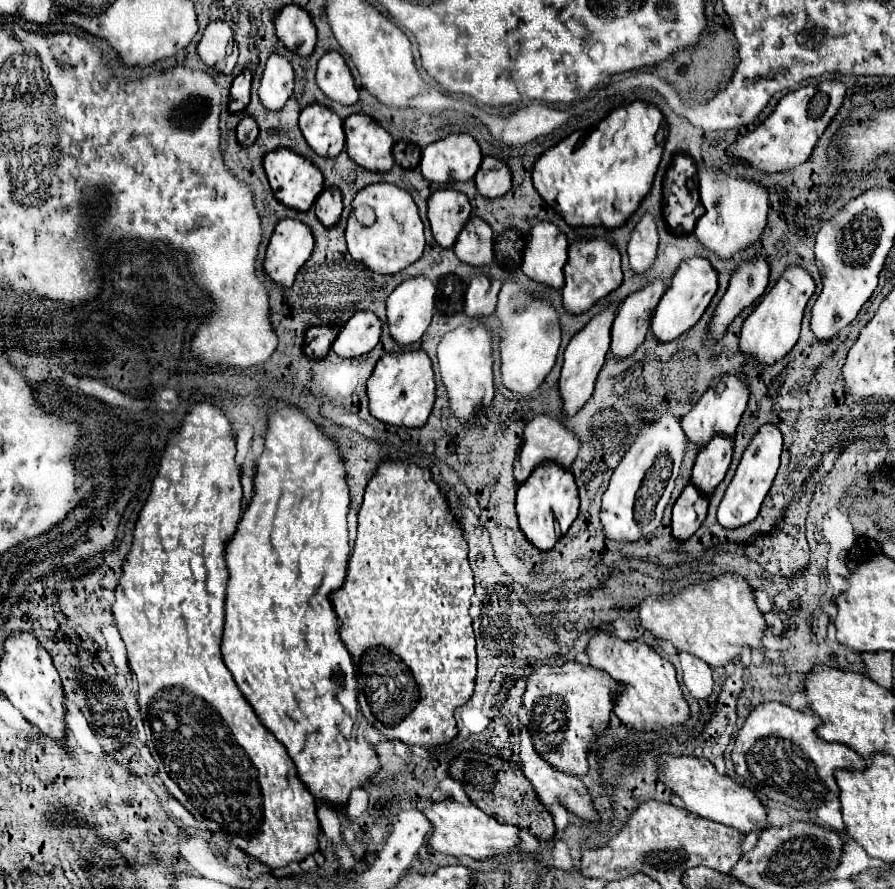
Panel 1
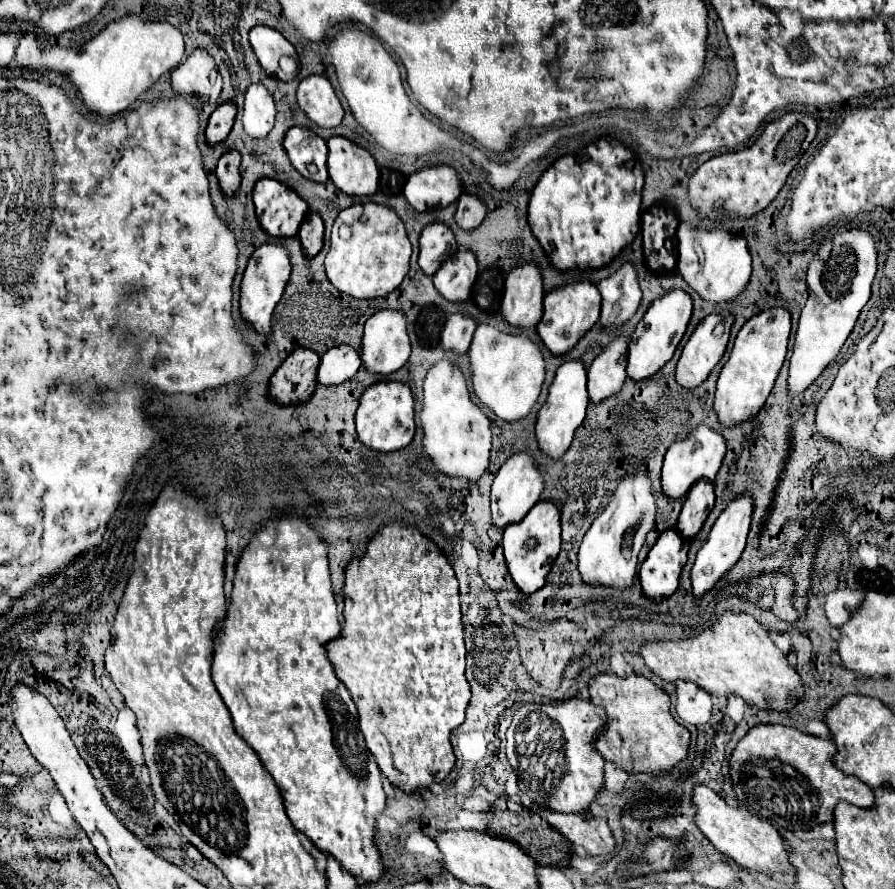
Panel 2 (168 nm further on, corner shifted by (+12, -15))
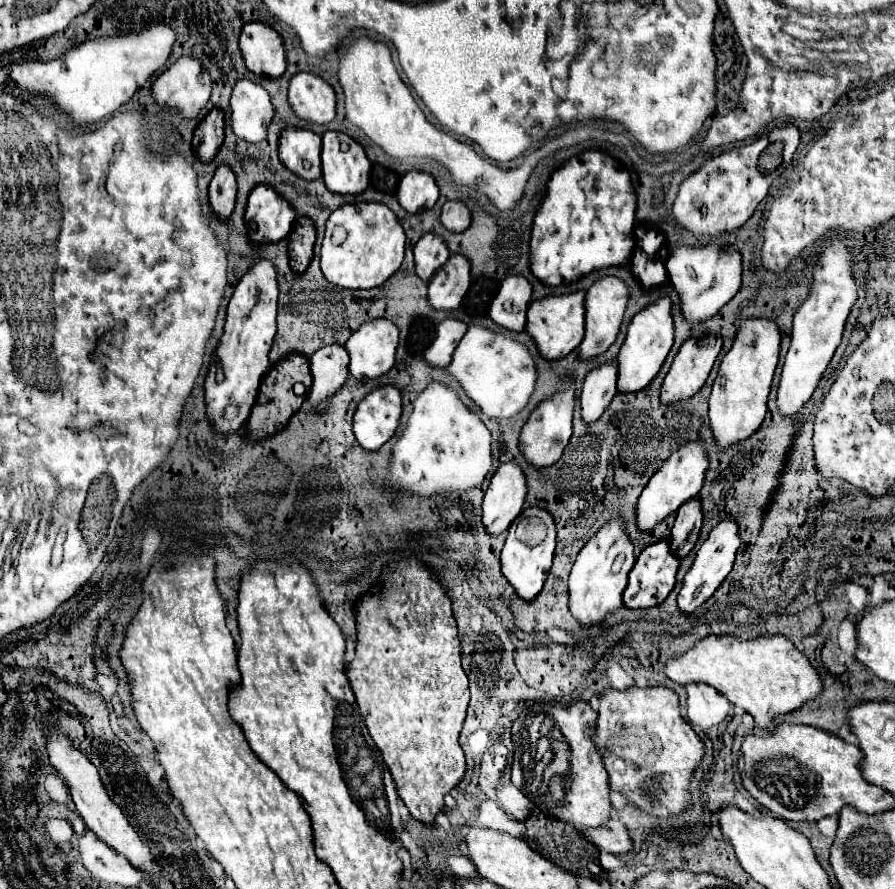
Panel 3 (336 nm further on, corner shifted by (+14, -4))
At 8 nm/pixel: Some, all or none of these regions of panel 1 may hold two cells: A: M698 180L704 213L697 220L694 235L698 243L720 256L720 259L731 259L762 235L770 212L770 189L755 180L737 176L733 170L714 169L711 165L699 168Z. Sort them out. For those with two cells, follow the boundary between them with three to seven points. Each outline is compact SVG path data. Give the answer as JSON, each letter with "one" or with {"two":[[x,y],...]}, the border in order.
{"A":"one"}

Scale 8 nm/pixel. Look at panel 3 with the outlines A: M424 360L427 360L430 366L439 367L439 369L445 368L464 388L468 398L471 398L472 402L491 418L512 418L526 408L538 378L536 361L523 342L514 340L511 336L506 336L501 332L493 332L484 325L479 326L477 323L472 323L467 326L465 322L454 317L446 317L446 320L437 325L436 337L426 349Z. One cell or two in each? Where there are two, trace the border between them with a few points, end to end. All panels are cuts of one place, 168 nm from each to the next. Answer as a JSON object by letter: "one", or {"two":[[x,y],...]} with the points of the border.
{"A":{"two":[[468,326],[456,345],[450,362],[445,368]]}}

